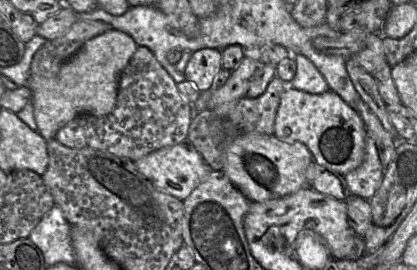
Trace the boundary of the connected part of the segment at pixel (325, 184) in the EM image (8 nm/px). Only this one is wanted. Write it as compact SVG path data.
M312 161L306 170L308 187L337 200L346 200L351 192L345 177Z

